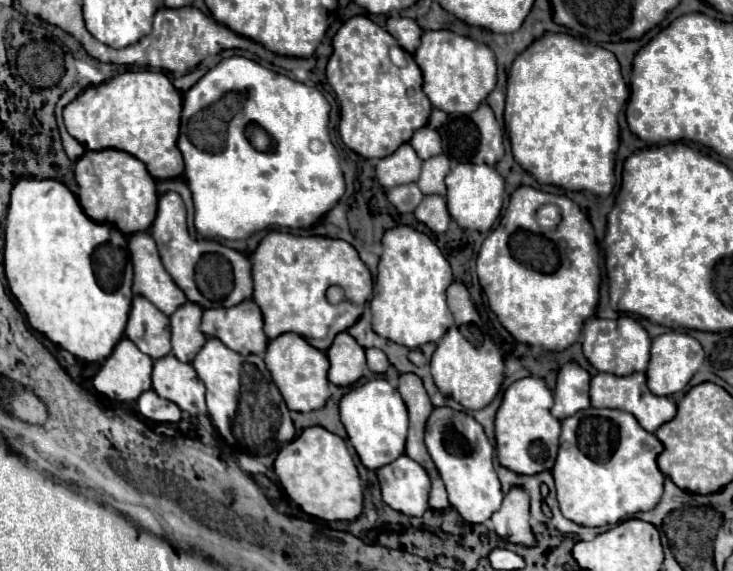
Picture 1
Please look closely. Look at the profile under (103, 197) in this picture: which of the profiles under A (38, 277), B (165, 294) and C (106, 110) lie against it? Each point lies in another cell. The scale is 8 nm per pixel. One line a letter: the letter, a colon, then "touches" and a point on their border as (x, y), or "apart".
A: touches (97, 220)
B: touches (137, 231)
C: touches (129, 154)

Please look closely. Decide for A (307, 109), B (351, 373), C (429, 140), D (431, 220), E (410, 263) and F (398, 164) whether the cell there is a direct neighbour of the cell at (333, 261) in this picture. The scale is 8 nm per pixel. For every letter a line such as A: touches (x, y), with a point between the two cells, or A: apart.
A: touches (279, 228)
B: touches (335, 337)
C: apart
D: apart
E: touches (372, 293)
F: apart

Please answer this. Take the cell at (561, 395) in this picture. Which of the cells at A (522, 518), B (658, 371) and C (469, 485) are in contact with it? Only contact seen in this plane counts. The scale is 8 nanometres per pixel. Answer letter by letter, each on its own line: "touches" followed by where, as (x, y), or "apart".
A: apart
B: apart
C: apart

